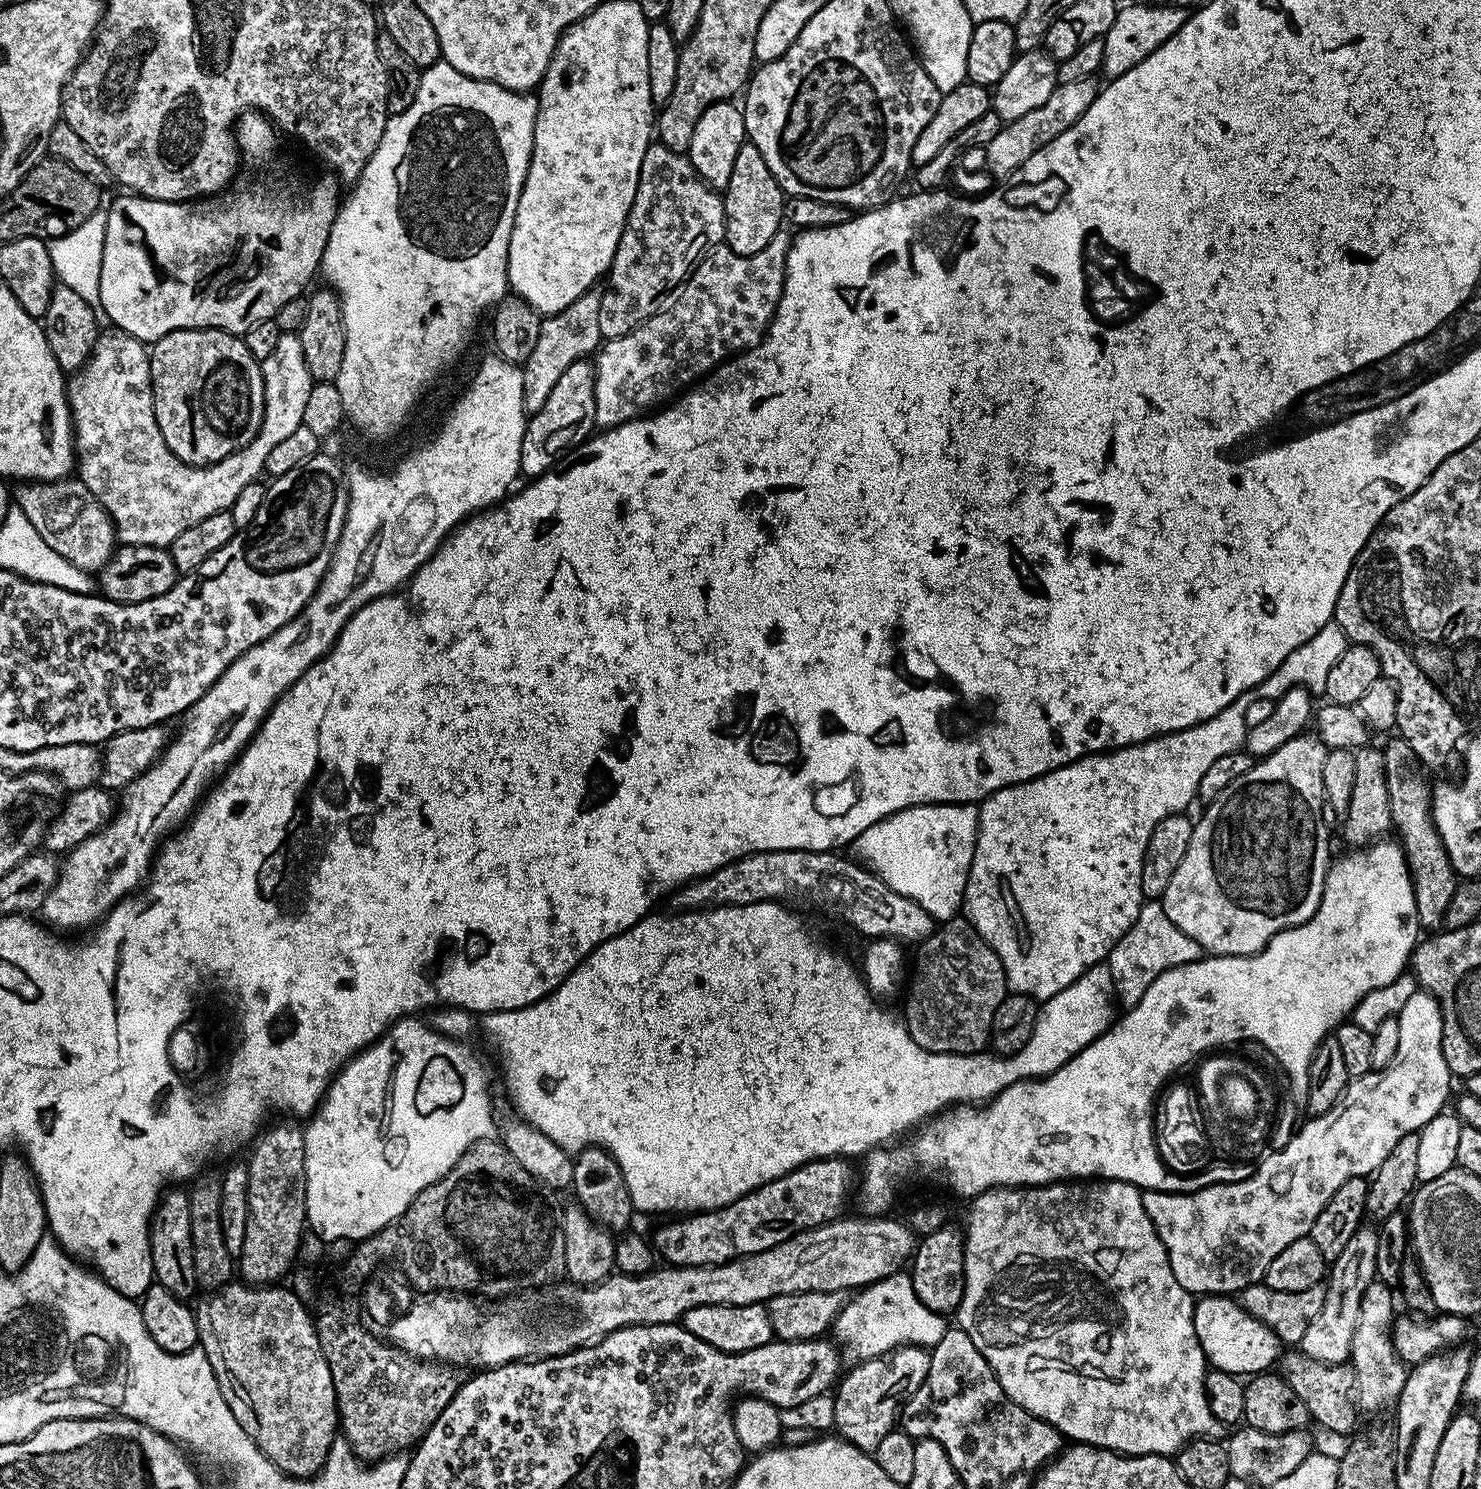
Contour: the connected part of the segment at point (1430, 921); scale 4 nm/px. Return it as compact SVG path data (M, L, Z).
M1395 738L1388 745L1383 745L1382 751L1386 762L1386 788L1390 794L1394 832L1400 835L1398 843L1408 858L1408 873L1412 875L1420 923L1425 929L1439 929L1444 923L1446 908L1454 898L1458 877L1436 823L1432 821L1432 788L1424 777L1425 769L1404 739Z

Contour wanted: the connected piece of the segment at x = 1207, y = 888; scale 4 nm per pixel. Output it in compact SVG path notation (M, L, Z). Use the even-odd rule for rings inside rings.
M1315 734L1294 737L1290 742L1286 742L1286 746L1278 746L1278 750L1274 750L1269 756L1257 759L1252 768L1246 770L1246 774L1234 778L1234 782L1230 782L1230 786L1226 786L1226 790L1222 790L1222 794L1218 794L1218 798L1214 798L1205 807L1208 809L1205 810L1204 817L1195 821L1196 829L1190 838L1190 847L1186 849L1186 858L1182 858L1182 866L1178 866L1174 878L1170 878L1170 886L1166 886L1162 903L1170 921L1174 922L1178 930L1198 942L1198 946L1205 953L1213 956L1252 956L1255 952L1261 952L1270 942L1270 938L1274 938L1274 934L1306 923L1319 910L1320 899L1324 893L1324 880L1330 867L1330 829L1322 822L1322 806L1326 802L1322 786L1322 765L1326 763L1328 749Z

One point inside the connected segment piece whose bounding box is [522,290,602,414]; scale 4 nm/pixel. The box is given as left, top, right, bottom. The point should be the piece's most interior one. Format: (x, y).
(565, 337)

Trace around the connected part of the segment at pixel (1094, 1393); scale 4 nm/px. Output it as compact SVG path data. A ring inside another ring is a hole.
M1093 1179L1091 1182L1061 1182L1058 1184L1041 1184L1030 1188L991 1188L988 1192L983 1192L980 1196L971 1201L968 1208L968 1225L963 1225L964 1233L964 1293L960 1307L954 1313L955 1323L978 1346L982 1358L994 1370L1002 1390L1015 1404L1025 1408L1030 1414L1050 1422L1060 1431L1061 1437L1067 1438L1072 1442L1082 1444L1093 1444L1096 1448L1109 1448L1112 1452L1119 1452L1125 1456L1167 1456L1180 1451L1184 1445L1191 1443L1192 1440L1201 1438L1219 1437L1222 1431L1222 1425L1208 1405L1208 1399L1204 1393L1204 1378L1206 1375L1206 1359L1203 1348L1199 1342L1199 1336L1195 1333L1194 1328L1194 1296L1193 1293L1186 1292L1174 1278L1174 1270L1170 1270L1170 1258L1166 1254L1166 1246L1162 1246L1162 1238L1154 1230L1154 1222L1150 1222L1150 1214L1146 1214L1144 1205L1144 1192L1137 1188L1135 1184L1127 1184L1121 1180L1101 1180Z

